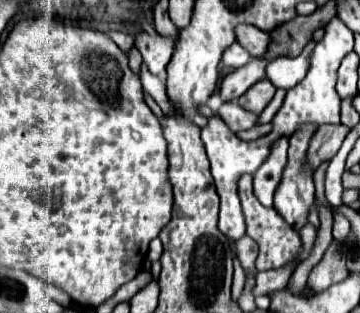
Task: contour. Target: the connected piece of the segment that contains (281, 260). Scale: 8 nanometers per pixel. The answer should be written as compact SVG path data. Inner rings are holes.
M243 174L243 178L239 178L239 198L241 198L241 206L243 206L247 234L259 244L259 256L255 260L257 272L261 272L261 270L273 270L273 268L283 268L287 264L293 264L299 258L299 254L303 252L301 236L299 236L299 232L291 230L291 226L287 226L287 222L283 222L281 214L275 208L263 206L253 196L251 174Z

